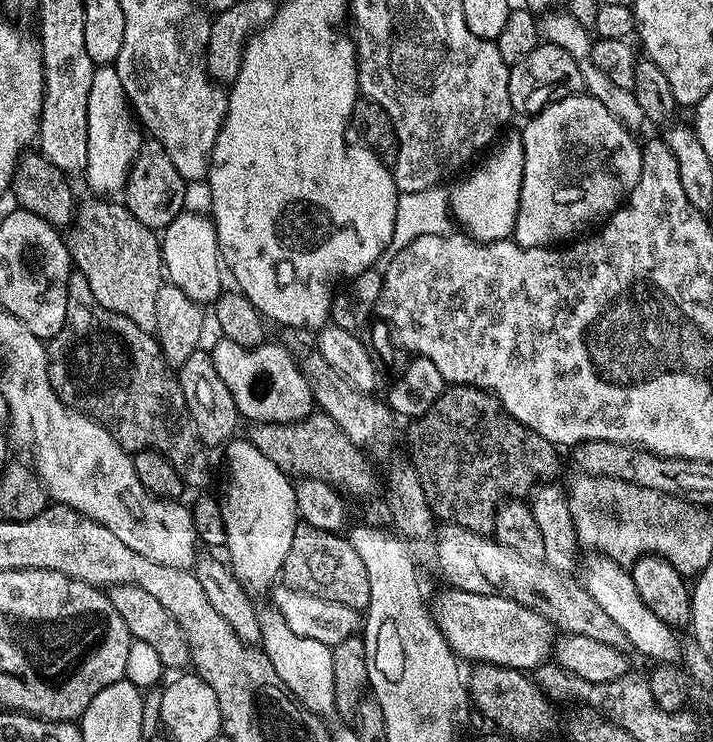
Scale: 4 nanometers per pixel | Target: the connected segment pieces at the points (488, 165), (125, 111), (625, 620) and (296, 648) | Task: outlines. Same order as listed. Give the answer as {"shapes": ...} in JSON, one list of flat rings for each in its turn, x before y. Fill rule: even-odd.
{"shapes":[[[505,135,483,157,485,160,465,180,458,181,454,186,451,185,448,193,448,203,452,206,455,223,459,227,461,224,464,227,461,229,471,236,473,240,487,242,509,239,516,225,518,198,522,192,524,147,519,135,507,136]],[[97,65,92,72,87,103,87,166,84,178,96,196,114,196,121,193,132,162,144,141,139,121,125,94,115,65]],[[588,554,583,557,579,565,579,583,583,584,590,598,602,606,602,614,606,614,613,620,614,626,622,630,625,641,633,644,644,656,649,656,652,662,666,664,677,663,680,659,680,639,677,631,669,627,646,602,642,602,642,594,638,594,638,586,634,586,634,578,627,567,614,562,608,556],[584,564,584,565,583,565]],[[261,607,257,616,260,627,259,647,264,657,274,666,275,679,292,693,293,700,309,712,321,718,333,715,336,706,332,648,322,642,314,642,314,638,302,638,302,634,294,634,279,607]]]}

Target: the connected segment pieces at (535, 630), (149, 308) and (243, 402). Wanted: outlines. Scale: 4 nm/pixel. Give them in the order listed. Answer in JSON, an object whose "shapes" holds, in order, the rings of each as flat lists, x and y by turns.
{"shapes":[[[451,586,445,589,437,594,436,601,431,601,430,611,446,642,461,661,534,670,553,655,554,629,542,614,505,596,470,594]],[[89,198,77,207,76,215,66,232,68,255,72,257,75,271,80,272,90,282,90,290,106,310,122,314,142,330,155,333,157,310,154,307,158,299,160,285,165,283,164,253,162,240,153,229,142,226,134,214,123,202,113,202,108,198]],[[223,338,217,341,210,348,214,370,218,370,222,382,226,382,226,390,230,390,245,421,292,424,314,412,310,382,300,369,299,359,294,352,292,356,290,349,271,342,259,344,256,348,247,348]]]}

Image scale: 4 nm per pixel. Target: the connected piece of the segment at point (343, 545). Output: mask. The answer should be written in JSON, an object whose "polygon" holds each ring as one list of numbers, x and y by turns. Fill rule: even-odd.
{"polygon":[[301,523,294,534,294,542,290,542,290,554,286,554,282,580,293,592,310,594,326,602,342,602,342,606,364,610,370,602,370,578,351,539,344,537,343,540,342,537,343,535]]}

